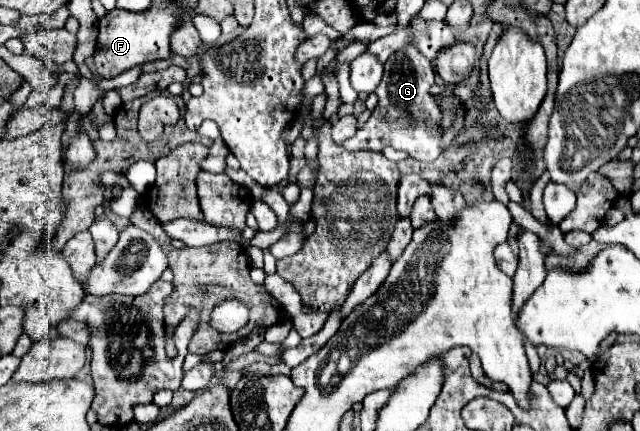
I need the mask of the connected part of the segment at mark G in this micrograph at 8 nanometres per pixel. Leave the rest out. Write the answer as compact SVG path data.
M406 44L398 52L394 52L384 64L384 76L374 94L380 98L380 104L374 108L364 126L346 142L342 148L346 150L370 150L384 152L384 148L392 146L396 150L404 150L410 158L420 162L434 162L440 154L440 108L428 92L434 84L434 66L432 62L414 48L414 44Z

